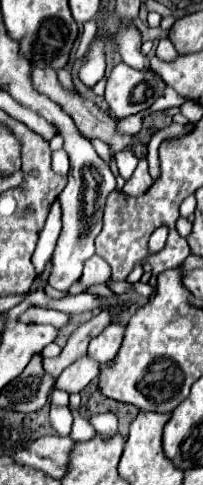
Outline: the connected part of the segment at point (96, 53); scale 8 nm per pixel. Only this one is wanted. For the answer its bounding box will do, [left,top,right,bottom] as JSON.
[79,30,107,88]

